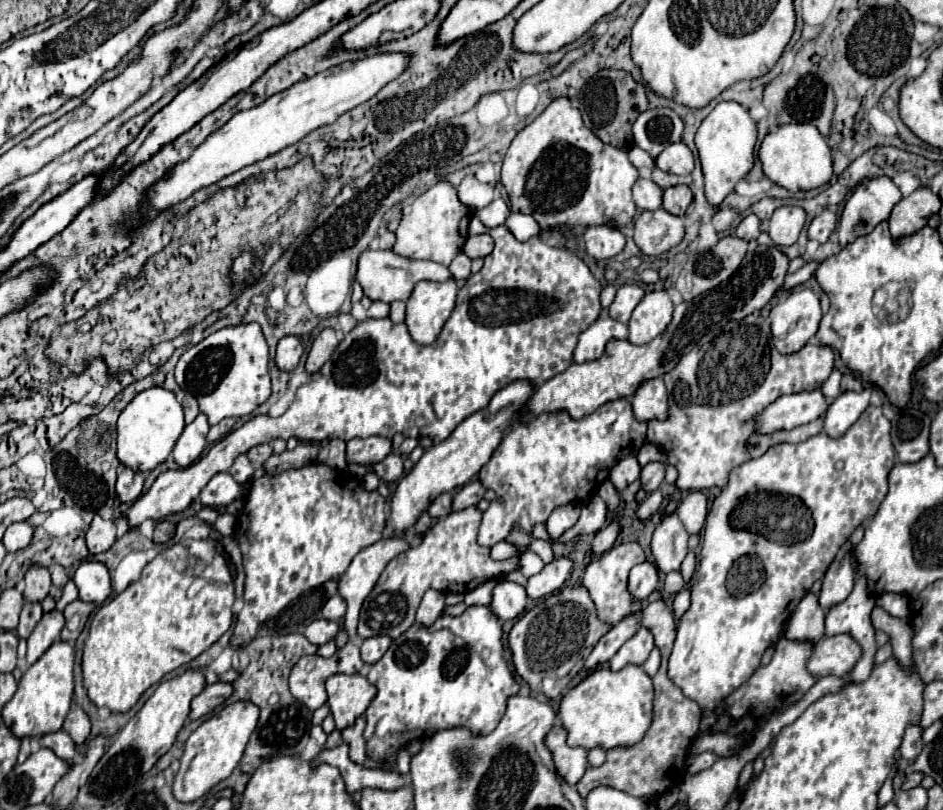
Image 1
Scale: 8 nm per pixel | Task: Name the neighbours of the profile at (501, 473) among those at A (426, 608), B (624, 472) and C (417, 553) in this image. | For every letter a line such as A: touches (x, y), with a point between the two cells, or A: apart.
A: apart
B: touches (617, 462)
C: touches (477, 534)

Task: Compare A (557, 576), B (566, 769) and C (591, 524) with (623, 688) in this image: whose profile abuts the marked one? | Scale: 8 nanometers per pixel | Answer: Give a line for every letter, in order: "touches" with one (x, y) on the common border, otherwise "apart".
A: apart
B: touches (566, 739)
C: apart

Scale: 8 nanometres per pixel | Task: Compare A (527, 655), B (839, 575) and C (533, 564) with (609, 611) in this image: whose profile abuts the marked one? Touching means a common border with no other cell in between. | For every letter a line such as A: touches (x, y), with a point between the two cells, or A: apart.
A: touches (594, 604)
B: apart
C: apart

